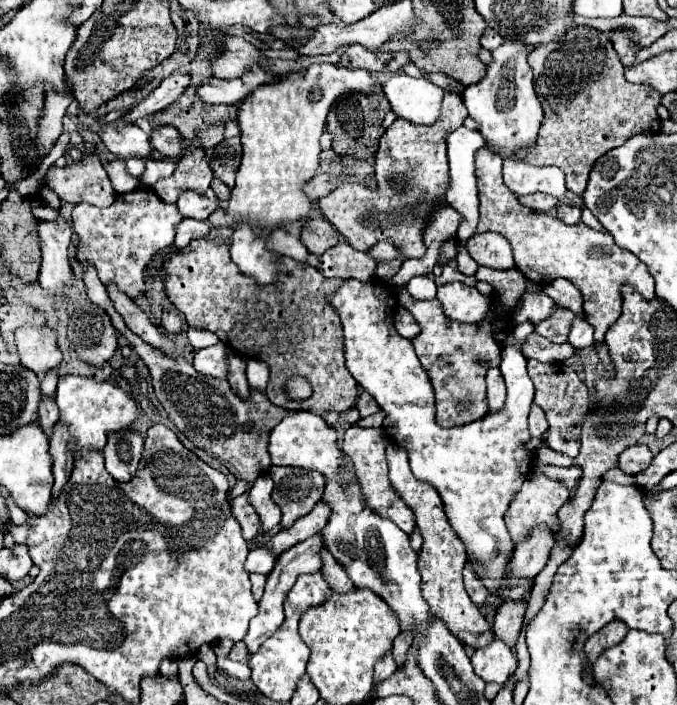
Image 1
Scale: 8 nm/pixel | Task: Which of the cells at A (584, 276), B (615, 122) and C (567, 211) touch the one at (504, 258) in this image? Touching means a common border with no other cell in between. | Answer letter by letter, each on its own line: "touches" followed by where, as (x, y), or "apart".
A: touches (505, 238)
B: apart
C: apart

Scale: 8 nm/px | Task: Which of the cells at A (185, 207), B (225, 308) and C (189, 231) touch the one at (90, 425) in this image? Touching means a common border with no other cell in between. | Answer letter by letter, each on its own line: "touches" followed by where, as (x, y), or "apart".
A: apart
B: apart
C: apart

